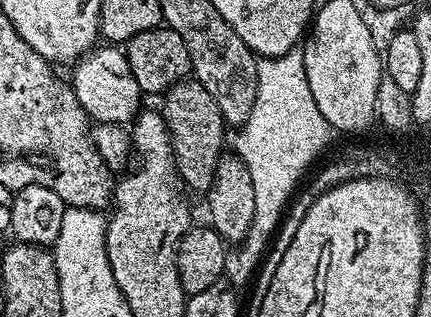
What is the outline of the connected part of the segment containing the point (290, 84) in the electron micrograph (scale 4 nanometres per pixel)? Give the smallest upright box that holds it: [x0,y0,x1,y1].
[224,50,335,289]

